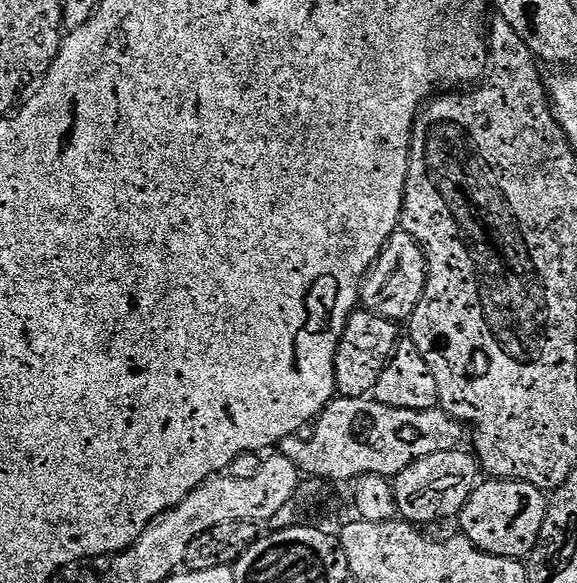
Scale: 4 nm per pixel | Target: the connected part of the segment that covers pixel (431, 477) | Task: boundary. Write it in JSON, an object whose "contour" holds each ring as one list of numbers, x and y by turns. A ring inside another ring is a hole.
{"contour":[[463,449,458,451,440,452,410,464,394,478,396,508,399,517,409,524,424,528,427,522,432,522,436,514,444,518,448,514,448,506,453,512,459,511,468,496,481,485,482,467,471,453]]}

